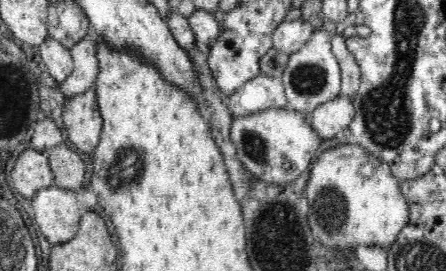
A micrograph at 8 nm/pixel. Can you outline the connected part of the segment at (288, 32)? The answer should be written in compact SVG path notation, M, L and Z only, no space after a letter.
M302 19L293 21L282 21L272 33L273 47L284 54L290 56L298 52L313 33L314 28L311 23Z

